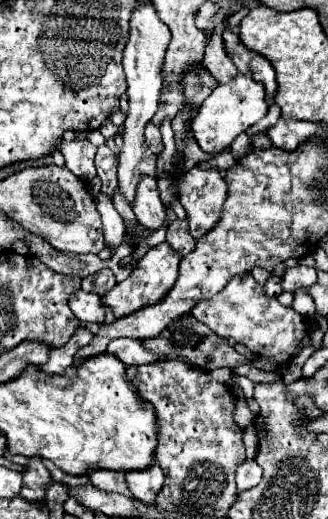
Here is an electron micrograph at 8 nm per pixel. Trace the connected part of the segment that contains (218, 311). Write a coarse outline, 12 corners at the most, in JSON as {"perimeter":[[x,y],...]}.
{"perimeter":[[251,273],[191,315],[259,357],[289,363],[311,321]]}

